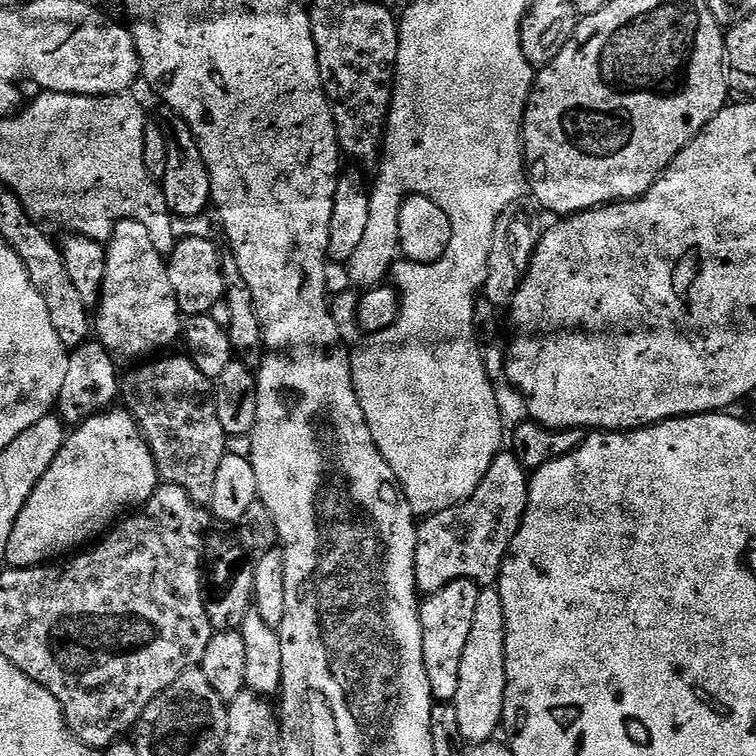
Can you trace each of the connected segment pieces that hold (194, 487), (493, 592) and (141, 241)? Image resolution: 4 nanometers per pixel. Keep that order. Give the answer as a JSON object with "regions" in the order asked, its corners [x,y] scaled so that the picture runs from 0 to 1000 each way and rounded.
{"regions":[[[[225,468],[197,475],[163,493],[159,504],[161,534],[167,544],[180,554],[190,583],[198,590],[212,623],[213,636],[218,640],[241,643],[241,648],[251,653],[258,667],[275,669],[283,659],[283,631],[288,628],[288,616],[294,616],[294,606],[303,597],[304,582],[294,569],[294,558],[288,558],[286,515],[282,504],[267,495],[267,491],[262,489],[262,484],[247,470],[222,470]]],[[[656,775],[636,776],[632,786],[632,802],[627,806],[627,824],[622,828],[622,844],[616,849],[616,860],[611,860],[611,881],[606,885],[606,918],[602,923],[603,938],[606,939],[606,966],[611,966],[611,976],[620,985],[636,984],[652,978],[656,967],[663,967],[667,950],[667,919],[669,918],[669,807],[664,807],[664,791],[661,779]]],[[[172,290],[153,298],[146,317],[142,319],[142,354],[136,369],[135,389],[124,418],[124,439],[128,450],[161,484],[172,484],[197,471],[218,464],[225,455],[239,446],[242,425],[234,394],[229,392],[221,345],[204,328],[197,306]]]]}

